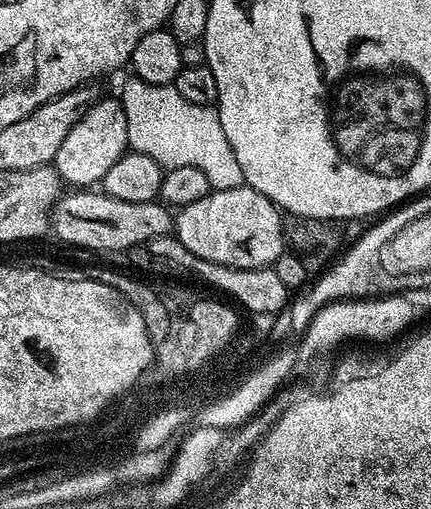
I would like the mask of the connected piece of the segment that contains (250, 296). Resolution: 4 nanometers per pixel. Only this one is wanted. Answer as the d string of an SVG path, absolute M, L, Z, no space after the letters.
M173 233L165 234L159 238L153 238L148 244L148 251L154 258L159 258L162 262L171 262L174 266L179 266L182 270L187 270L190 274L195 274L198 278L203 278L210 286L215 286L218 290L223 290L227 294L227 299L233 300L243 311L250 310L251 315L258 313L280 314L287 309L288 291L284 288L284 283L276 277L276 272L272 268L232 268L231 266L221 266L212 260L200 260L196 252L188 252L184 244Z

